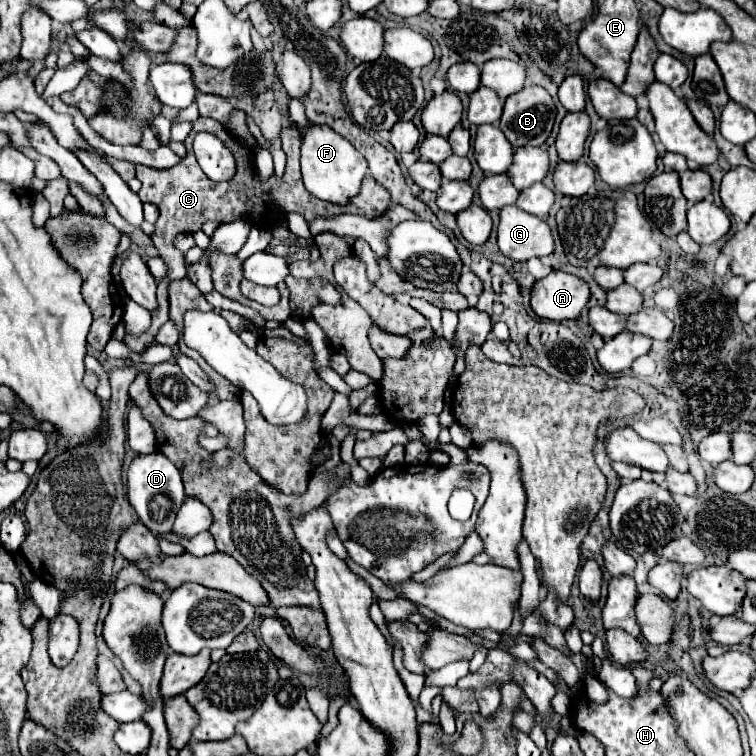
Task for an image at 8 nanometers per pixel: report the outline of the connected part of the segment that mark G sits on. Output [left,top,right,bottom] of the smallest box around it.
[497,206,555,262]

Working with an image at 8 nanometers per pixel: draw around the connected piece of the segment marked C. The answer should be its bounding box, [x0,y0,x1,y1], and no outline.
[125,118,391,352]

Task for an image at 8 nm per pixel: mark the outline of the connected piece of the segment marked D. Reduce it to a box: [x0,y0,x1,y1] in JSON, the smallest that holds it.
[127,452,185,534]

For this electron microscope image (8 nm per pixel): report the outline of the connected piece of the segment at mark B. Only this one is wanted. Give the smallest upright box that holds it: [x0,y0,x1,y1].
[499,84,557,148]

